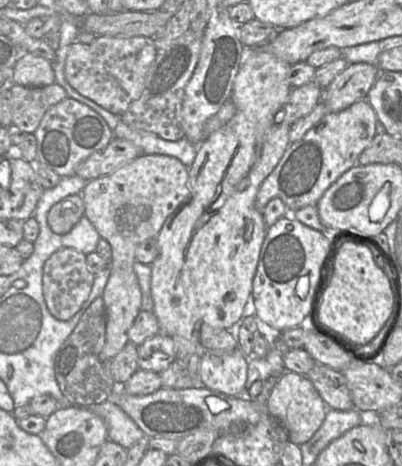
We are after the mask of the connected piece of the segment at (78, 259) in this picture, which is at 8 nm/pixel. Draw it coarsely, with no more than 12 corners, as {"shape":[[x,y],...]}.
{"shape":[[72,248],[43,266],[43,295],[54,318],[70,320],[95,276]]}

